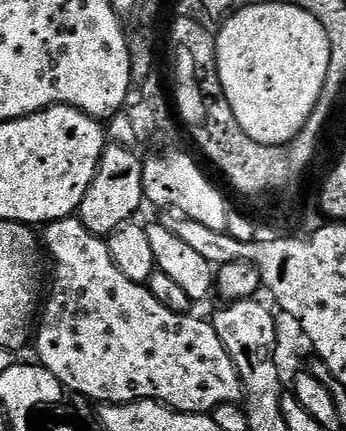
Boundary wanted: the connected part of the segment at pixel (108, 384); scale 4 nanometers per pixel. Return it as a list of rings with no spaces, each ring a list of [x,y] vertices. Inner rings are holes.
[[[80,217],[50,222],[44,230],[44,249],[48,257],[50,254],[57,261],[57,267],[53,270],[53,291],[50,294],[48,291],[44,299],[35,330],[36,361],[59,380],[62,388],[90,398],[85,399],[90,403],[121,406],[124,402],[160,402],[180,414],[212,415],[219,404],[242,401],[241,377],[212,321],[193,318],[192,313],[171,312],[171,308],[163,308],[151,296],[148,285],[127,280],[115,268],[115,260],[111,260],[108,241],[100,234],[93,234],[81,223]]]

